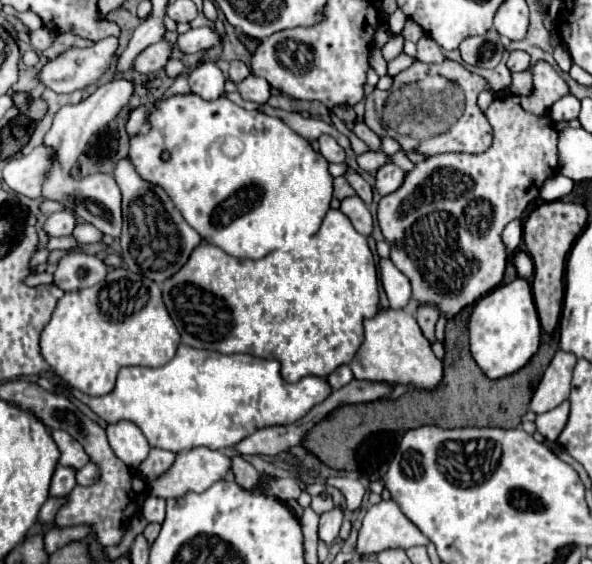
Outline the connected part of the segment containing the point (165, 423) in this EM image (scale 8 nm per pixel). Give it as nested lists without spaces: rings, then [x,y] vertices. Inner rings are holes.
[[[181,344],[175,358],[161,368],[143,368],[143,366],[121,368],[113,392],[105,396],[95,398],[79,390],[73,390],[75,398],[87,404],[107,424],[129,420],[141,428],[141,432],[145,434],[151,446],[163,448],[175,454],[197,446],[207,446],[213,450],[229,448],[239,444],[243,438],[247,438],[251,432],[259,428],[273,426],[273,424],[291,424],[293,420],[299,420],[301,416],[305,416],[309,408],[325,400],[329,392],[331,388],[327,380],[317,376],[305,376],[295,384],[285,382],[279,374],[277,360],[263,360],[251,354],[221,354],[221,352],[197,350],[187,344]]]

